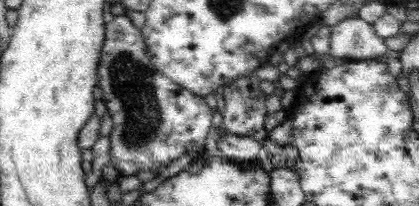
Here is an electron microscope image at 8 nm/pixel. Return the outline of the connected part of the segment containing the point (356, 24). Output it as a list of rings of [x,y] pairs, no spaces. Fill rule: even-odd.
[[[355,17],[331,28],[329,53],[353,62],[373,60],[390,52],[371,24]]]

